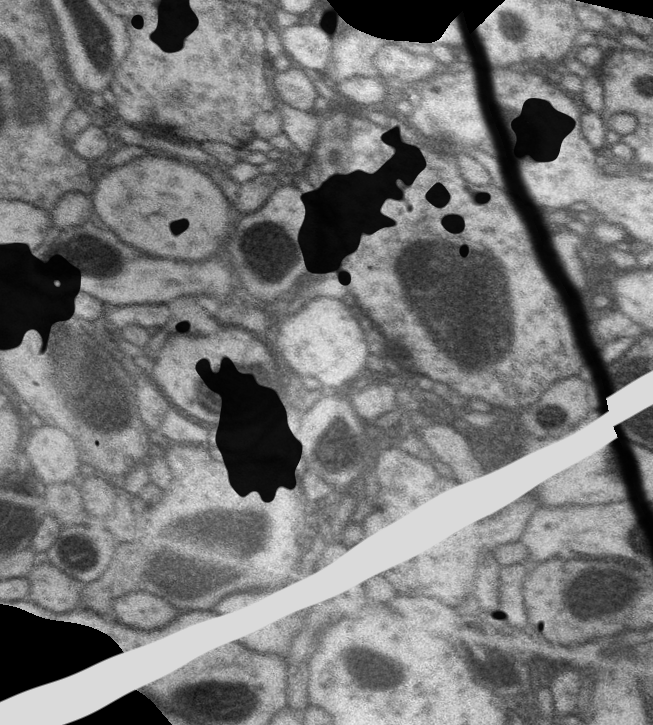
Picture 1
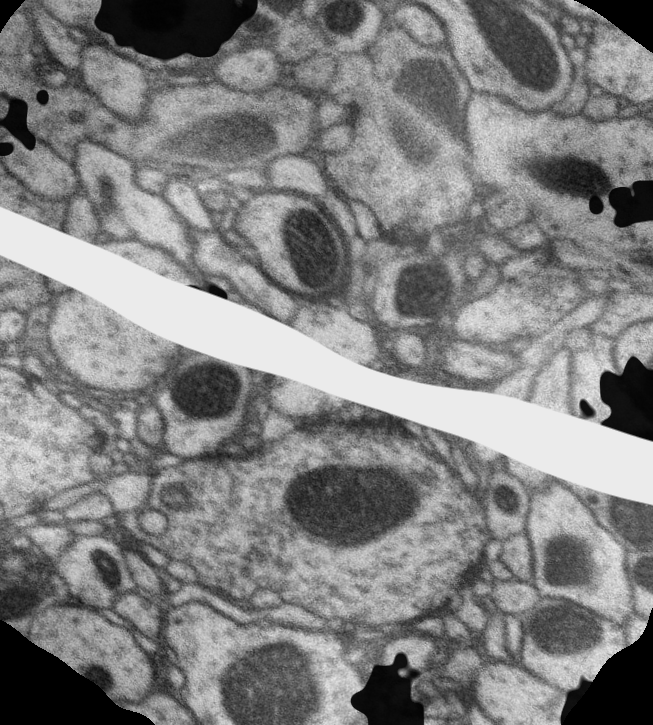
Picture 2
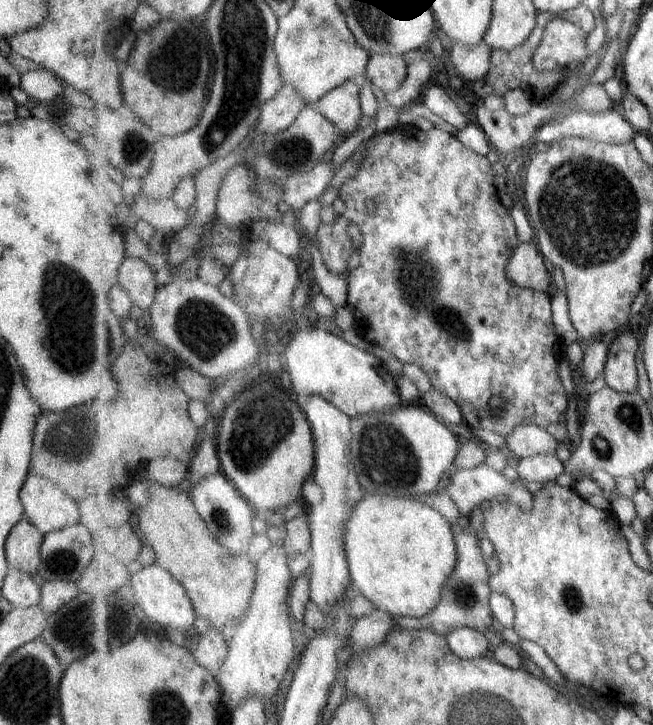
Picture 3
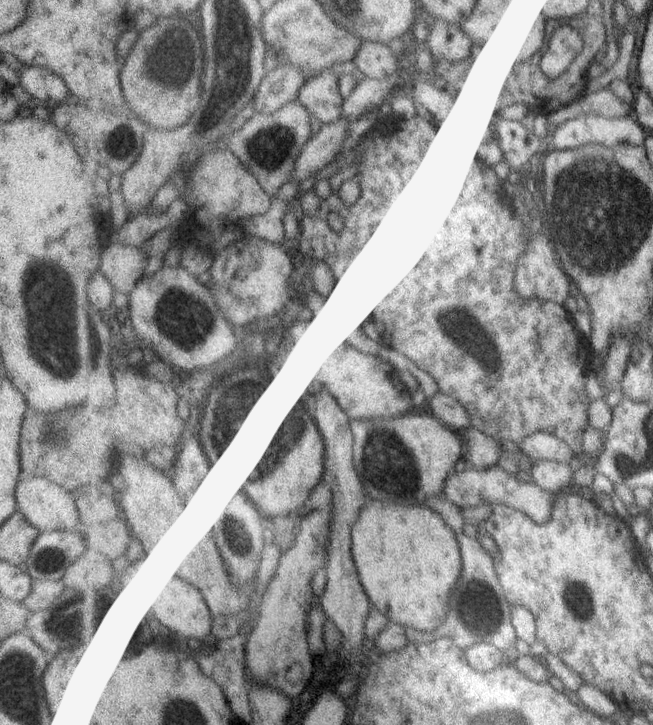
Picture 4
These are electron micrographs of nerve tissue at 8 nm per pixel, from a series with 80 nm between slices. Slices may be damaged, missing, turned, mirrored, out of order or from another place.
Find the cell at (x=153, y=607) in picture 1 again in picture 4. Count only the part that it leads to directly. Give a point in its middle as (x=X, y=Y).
(x=49, y=508)

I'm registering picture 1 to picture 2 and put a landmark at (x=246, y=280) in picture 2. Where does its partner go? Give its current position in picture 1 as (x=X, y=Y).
(x=224, y=309)

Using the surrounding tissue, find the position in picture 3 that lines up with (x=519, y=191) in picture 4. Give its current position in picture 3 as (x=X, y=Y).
(x=503, y=181)

